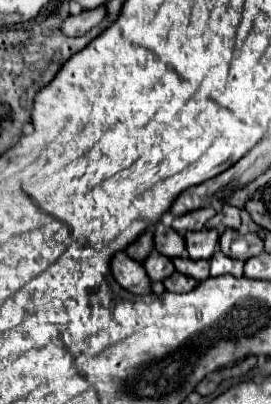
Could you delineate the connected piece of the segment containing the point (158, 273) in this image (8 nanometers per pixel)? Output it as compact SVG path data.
M156 249L150 251L150 255L146 257L146 261L142 265L144 265L144 269L152 281L162 281L168 277L168 273L174 273L172 261L168 257L160 255Z

